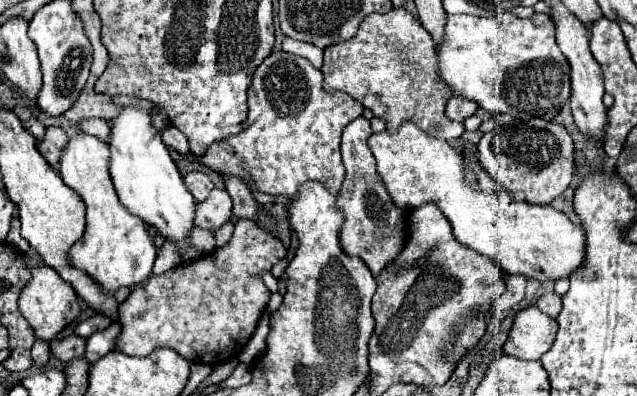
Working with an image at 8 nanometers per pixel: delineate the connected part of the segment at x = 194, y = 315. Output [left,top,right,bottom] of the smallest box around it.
[115,218,287,366]

